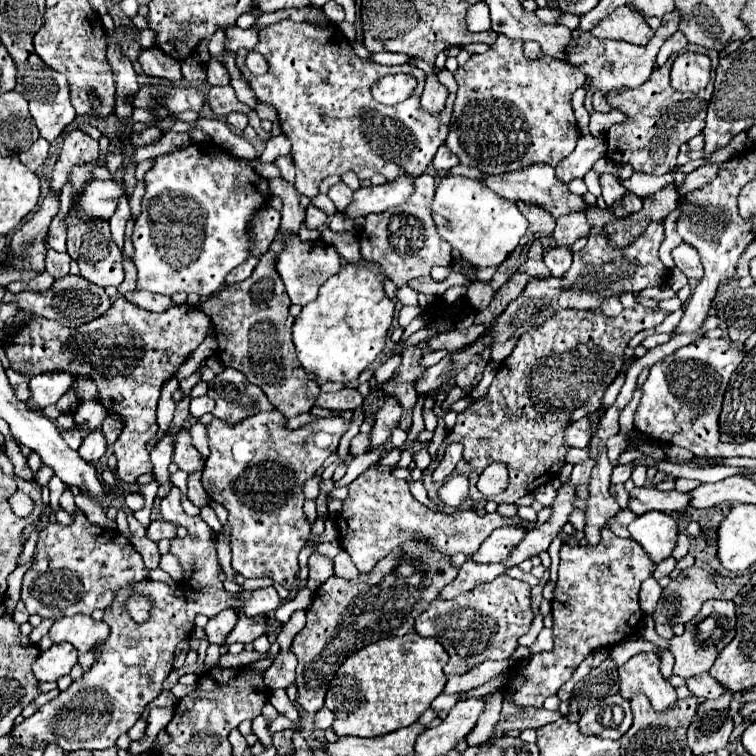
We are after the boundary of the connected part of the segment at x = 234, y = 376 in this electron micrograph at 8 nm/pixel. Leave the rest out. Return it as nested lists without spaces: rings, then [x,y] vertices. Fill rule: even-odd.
[[[226,368],[208,384],[208,396],[216,402],[212,414],[230,424],[236,424],[256,412],[272,410],[264,392],[254,384],[248,384],[246,376],[234,368]]]

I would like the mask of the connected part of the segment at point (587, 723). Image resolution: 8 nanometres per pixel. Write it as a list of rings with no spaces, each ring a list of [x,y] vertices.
[[[614,694],[598,702],[598,706],[584,712],[578,724],[584,734],[620,740],[632,726],[630,702],[624,700],[620,694]]]

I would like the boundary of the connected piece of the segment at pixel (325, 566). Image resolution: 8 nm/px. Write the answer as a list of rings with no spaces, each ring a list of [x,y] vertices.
[[[312,554],[308,560],[308,570],[310,570],[308,588],[314,592],[334,574],[334,562],[330,558],[320,556],[320,554]]]

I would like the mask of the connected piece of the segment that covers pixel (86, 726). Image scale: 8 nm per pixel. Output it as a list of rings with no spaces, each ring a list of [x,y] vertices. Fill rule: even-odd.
[[[172,484],[170,494],[160,502],[160,512],[164,520],[188,528],[188,536],[184,540],[174,538],[170,548],[170,552],[178,556],[180,564],[184,566],[184,578],[180,582],[184,596],[174,596],[174,592],[164,582],[142,582],[138,590],[148,594],[148,598],[154,602],[154,608],[150,618],[138,624],[124,608],[128,592],[120,590],[112,606],[104,612],[104,622],[112,632],[108,640],[96,650],[96,662],[88,672],[84,672],[84,676],[74,680],[68,690],[60,692],[34,716],[12,728],[12,734],[18,738],[18,746],[58,744],[66,752],[80,748],[104,750],[114,746],[118,736],[126,734],[136,724],[146,704],[162,692],[162,682],[174,668],[174,648],[180,640],[190,638],[196,614],[204,612],[212,618],[224,608],[242,606],[246,616],[252,618],[258,614],[270,614],[280,606],[280,596],[272,586],[254,592],[242,592],[240,596],[244,602],[234,600],[232,594],[224,590],[220,580],[222,566],[218,560],[216,542],[212,538],[214,530],[200,516],[188,516],[182,510],[180,498],[180,490]],[[190,578],[194,578],[194,582],[190,582]]]

